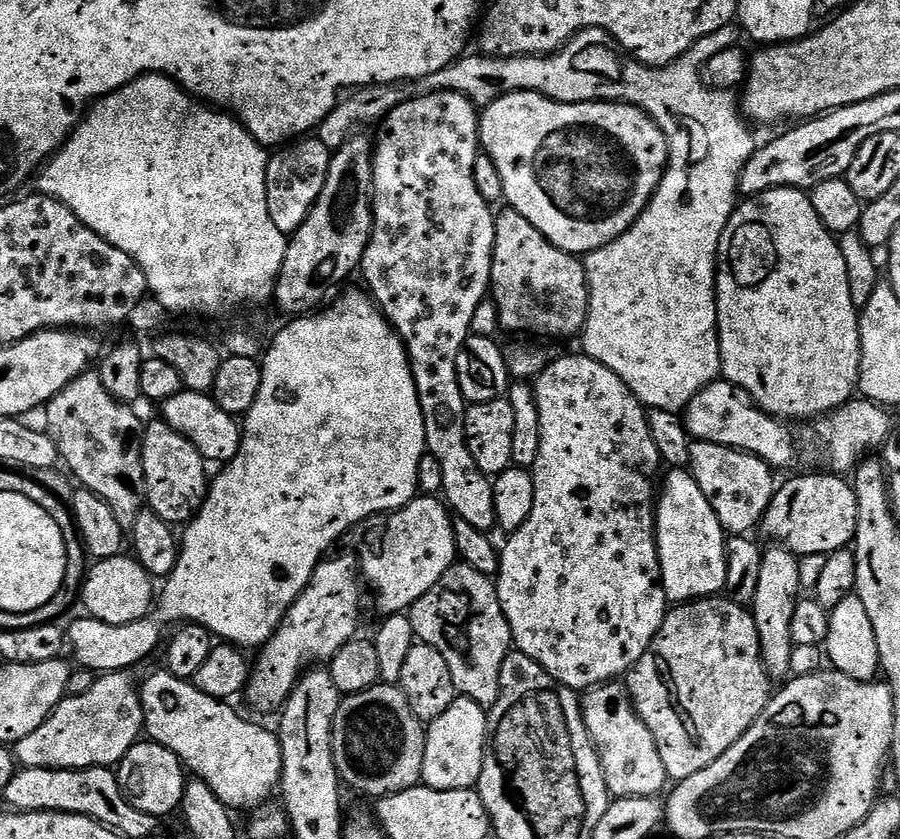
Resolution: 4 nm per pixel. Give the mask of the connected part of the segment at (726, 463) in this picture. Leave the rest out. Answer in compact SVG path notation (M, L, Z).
M698 440L693 443L690 471L702 494L706 494L706 502L710 502L714 514L718 514L718 522L728 536L751 533L751 528L763 521L778 487L778 480L772 477L775 476L774 469L762 462L762 458L743 452L741 448L718 446L714 442Z

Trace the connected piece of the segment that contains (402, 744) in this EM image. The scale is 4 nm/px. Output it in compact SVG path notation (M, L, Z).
M377 682L373 688L344 696L338 706L338 714L334 714L332 731L334 766L341 781L347 787L349 784L354 791L371 798L393 796L407 788L417 787L421 783L422 758L426 754L425 731L425 721L419 720L414 710L410 710L410 702L406 702L404 691L397 685Z

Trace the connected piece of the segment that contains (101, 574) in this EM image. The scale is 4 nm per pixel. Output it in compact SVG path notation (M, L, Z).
M121 554L114 558L95 561L87 569L88 577L84 580L84 609L87 615L96 620L106 622L110 626L126 626L138 622L143 616L149 615L154 608L154 588L152 592L153 577L131 555Z

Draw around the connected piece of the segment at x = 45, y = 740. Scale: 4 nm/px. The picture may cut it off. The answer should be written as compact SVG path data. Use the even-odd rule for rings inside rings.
M129 670L127 672L105 672L97 675L91 686L84 694L77 696L65 695L61 700L60 705L42 722L42 726L38 726L38 730L34 730L34 734L26 734L26 738L22 738L14 746L14 755L16 763L20 768L49 768L50 770L74 770L75 768L112 768L119 765L120 760L126 755L137 742L141 739L144 732L144 711L142 710L142 702L138 691L138 676L137 673Z

